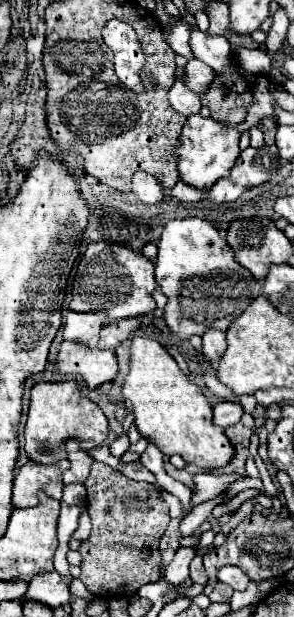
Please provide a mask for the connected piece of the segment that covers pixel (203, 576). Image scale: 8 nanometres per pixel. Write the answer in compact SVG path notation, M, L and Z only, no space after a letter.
M195 556L193 562L191 562L191 578L193 578L193 582L199 582L199 584L207 584L207 580L209 580L209 576L203 568L201 556Z

